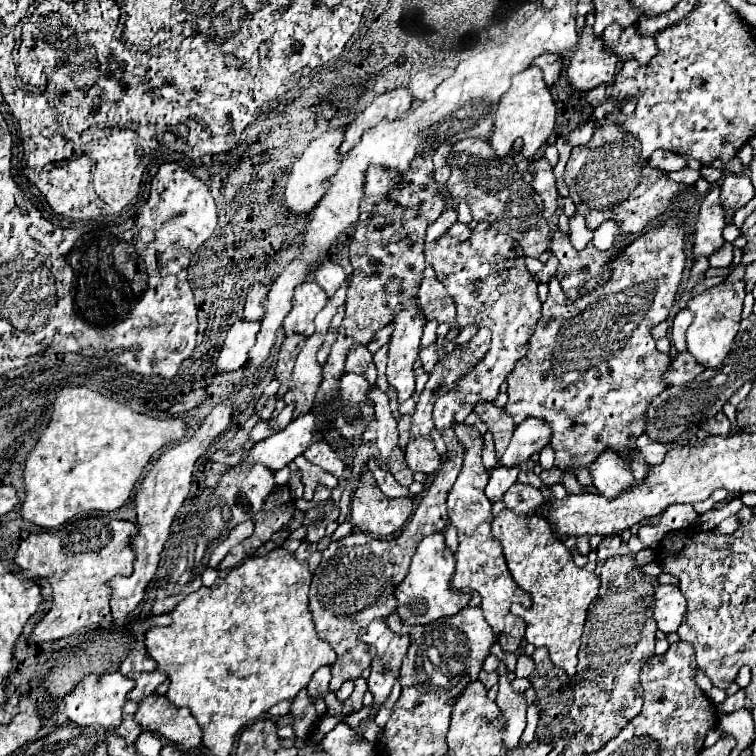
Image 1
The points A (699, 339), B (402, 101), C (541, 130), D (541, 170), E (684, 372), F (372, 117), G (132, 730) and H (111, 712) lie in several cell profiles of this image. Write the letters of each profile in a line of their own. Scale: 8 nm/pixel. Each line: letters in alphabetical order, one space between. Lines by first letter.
A
B F
C
D
E
G
H

